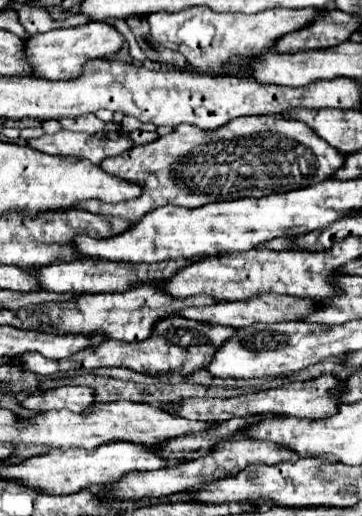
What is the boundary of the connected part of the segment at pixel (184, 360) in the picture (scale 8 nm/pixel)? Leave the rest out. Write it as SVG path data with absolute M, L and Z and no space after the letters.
M177 315L161 319L153 325L151 337L139 343L121 343L121 341L105 341L97 347L89 347L83 351L83 367L99 369L99 367L127 367L137 373L157 375L157 373L193 373L213 357L213 349L225 341L225 337L233 335L233 327L209 325L199 321L187 321Z

